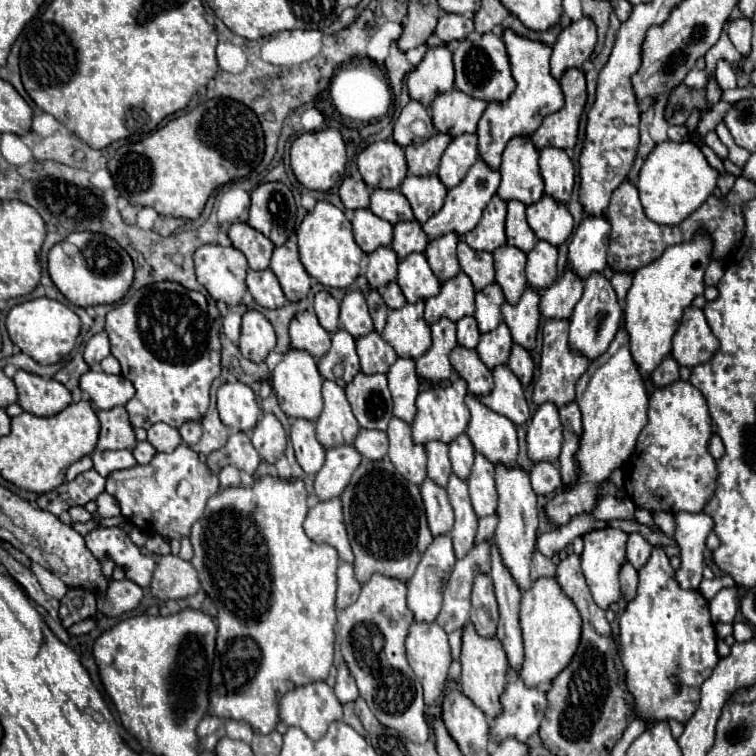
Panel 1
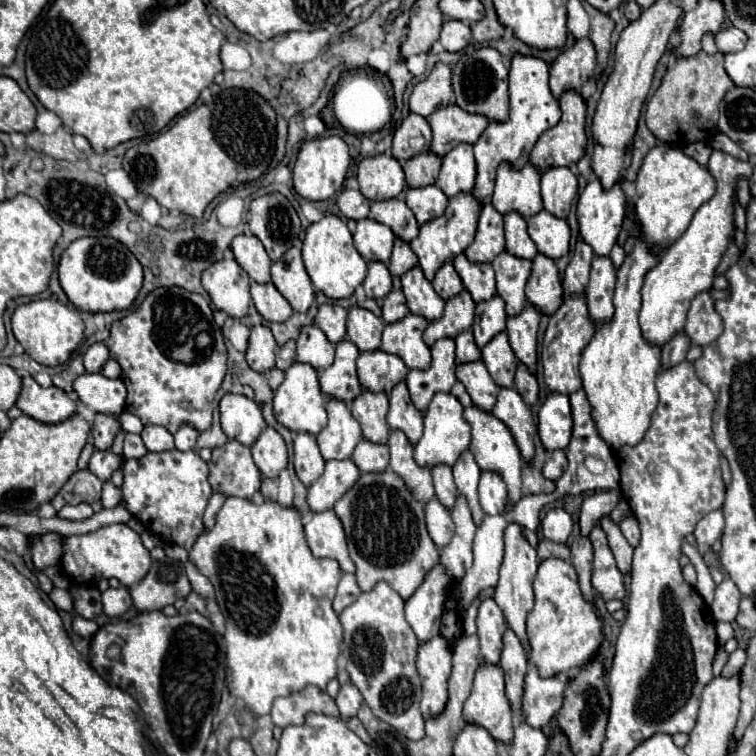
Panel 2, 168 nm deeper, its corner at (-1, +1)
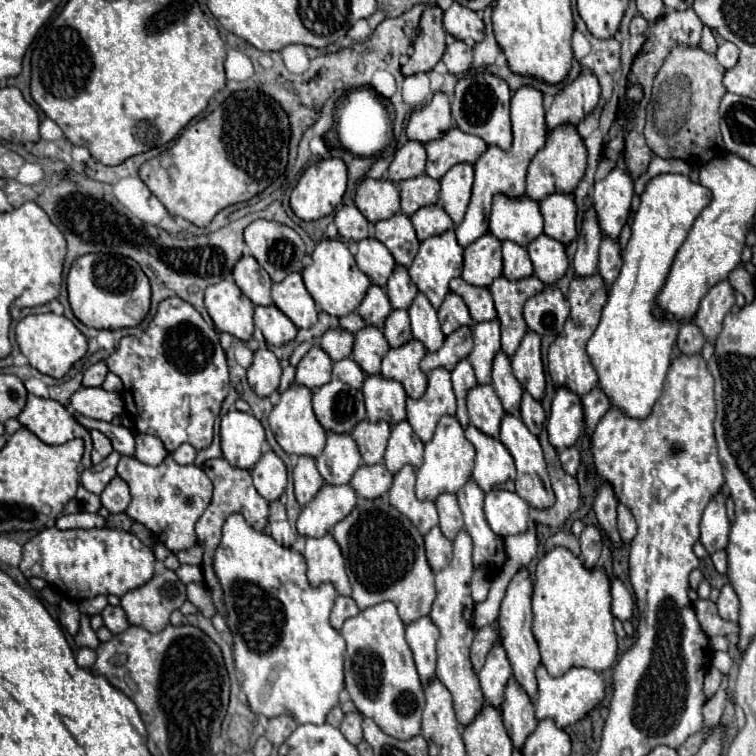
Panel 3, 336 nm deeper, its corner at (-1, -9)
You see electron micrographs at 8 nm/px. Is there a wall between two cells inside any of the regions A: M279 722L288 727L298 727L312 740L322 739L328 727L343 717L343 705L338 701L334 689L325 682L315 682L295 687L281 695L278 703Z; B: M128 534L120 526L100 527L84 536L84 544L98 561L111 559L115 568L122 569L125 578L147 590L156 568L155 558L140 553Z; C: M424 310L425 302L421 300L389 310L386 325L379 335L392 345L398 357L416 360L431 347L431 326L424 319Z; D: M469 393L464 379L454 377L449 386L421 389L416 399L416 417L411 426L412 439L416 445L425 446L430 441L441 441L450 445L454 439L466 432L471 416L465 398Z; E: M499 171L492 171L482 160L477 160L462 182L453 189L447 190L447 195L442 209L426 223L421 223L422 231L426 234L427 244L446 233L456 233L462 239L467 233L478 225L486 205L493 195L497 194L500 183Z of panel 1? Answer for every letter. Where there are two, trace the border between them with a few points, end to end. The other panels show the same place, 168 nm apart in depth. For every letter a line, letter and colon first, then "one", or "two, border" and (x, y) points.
A: one
B: one
C: one
D: one
E: one

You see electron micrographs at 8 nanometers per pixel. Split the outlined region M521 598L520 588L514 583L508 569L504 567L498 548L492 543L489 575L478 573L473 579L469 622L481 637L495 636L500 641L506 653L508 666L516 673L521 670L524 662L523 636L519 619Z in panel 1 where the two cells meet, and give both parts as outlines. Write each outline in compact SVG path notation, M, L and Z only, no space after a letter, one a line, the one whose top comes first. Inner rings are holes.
M492 543L491 571L489 577L494 584L495 597L499 608L499 623L495 637L502 644L508 666L518 673L524 662L523 636L520 625L522 592L514 583L512 575L504 567L500 552Z
M478 573L473 579L469 622L481 637L494 637L497 633L499 608L489 575Z

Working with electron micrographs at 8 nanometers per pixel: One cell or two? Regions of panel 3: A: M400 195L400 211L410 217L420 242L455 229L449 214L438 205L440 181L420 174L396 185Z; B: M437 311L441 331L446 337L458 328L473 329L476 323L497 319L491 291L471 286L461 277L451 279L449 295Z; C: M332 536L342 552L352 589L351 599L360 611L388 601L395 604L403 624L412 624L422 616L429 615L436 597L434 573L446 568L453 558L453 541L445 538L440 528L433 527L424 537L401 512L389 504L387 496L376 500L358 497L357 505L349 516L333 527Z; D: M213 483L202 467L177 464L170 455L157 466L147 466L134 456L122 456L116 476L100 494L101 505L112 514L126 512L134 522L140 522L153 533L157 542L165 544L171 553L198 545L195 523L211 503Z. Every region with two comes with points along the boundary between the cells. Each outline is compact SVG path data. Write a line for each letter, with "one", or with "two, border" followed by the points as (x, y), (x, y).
A: two, border (437, 204), (424, 205), (409, 216)
B: two, border (450, 292), (453, 291), (462, 300), (468, 309), (469, 315), (476, 322)
C: two, border (424, 537), (423, 544), (426, 562), (433, 573)
D: two, border (116, 475), (127, 484), (130, 491), (131, 499), (126, 511)

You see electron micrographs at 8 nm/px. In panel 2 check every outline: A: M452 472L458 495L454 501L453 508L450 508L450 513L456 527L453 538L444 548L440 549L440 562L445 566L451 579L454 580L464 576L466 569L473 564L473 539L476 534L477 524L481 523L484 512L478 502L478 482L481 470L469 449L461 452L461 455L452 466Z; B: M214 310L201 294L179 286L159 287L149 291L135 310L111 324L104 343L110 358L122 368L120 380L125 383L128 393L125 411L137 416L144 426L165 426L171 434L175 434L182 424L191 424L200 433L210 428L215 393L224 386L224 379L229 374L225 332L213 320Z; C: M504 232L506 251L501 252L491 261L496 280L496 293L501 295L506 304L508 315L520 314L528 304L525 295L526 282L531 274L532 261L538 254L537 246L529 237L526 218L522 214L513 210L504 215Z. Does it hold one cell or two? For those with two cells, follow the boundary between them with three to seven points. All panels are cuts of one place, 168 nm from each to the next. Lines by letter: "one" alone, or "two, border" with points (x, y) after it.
A: two, border (458, 493), (460, 492), (466, 499), (471, 517), (476, 524)
B: one
C: two, border (505, 251), (518, 257), (531, 261)

